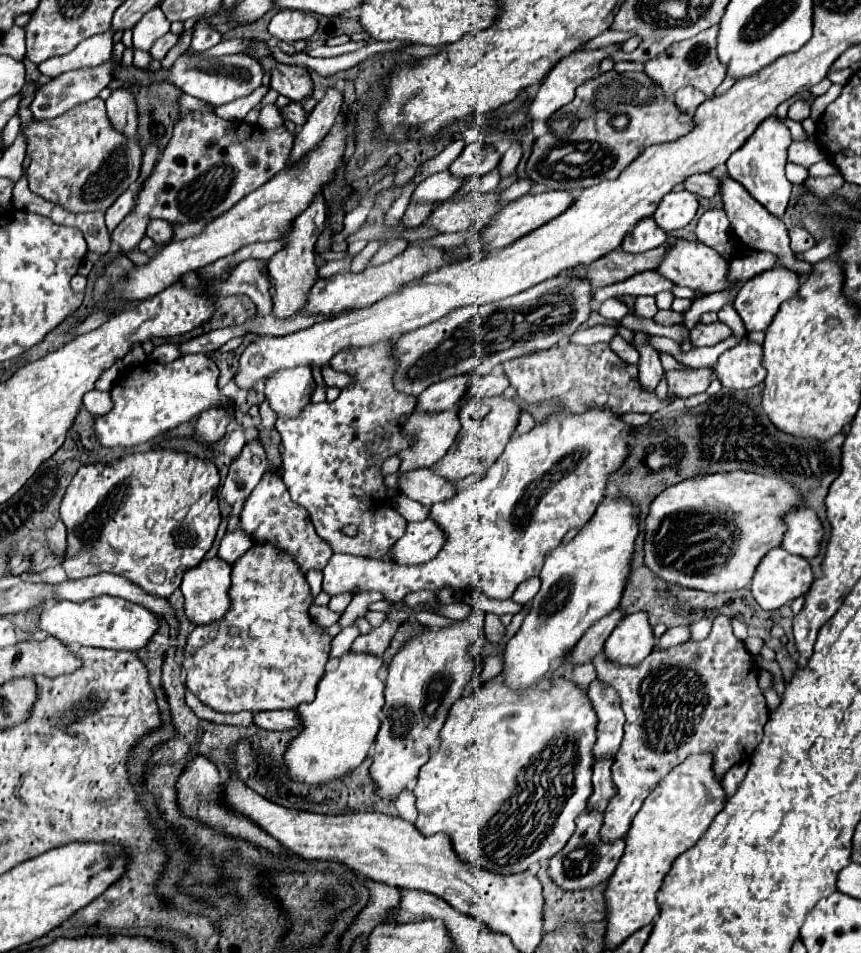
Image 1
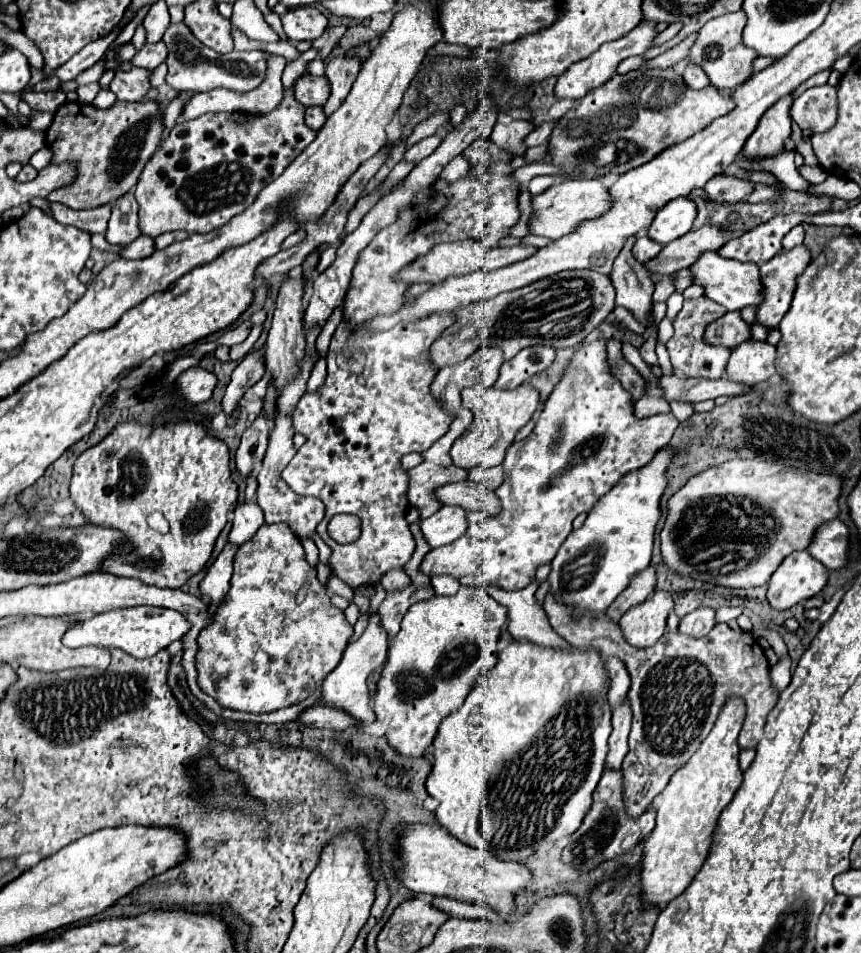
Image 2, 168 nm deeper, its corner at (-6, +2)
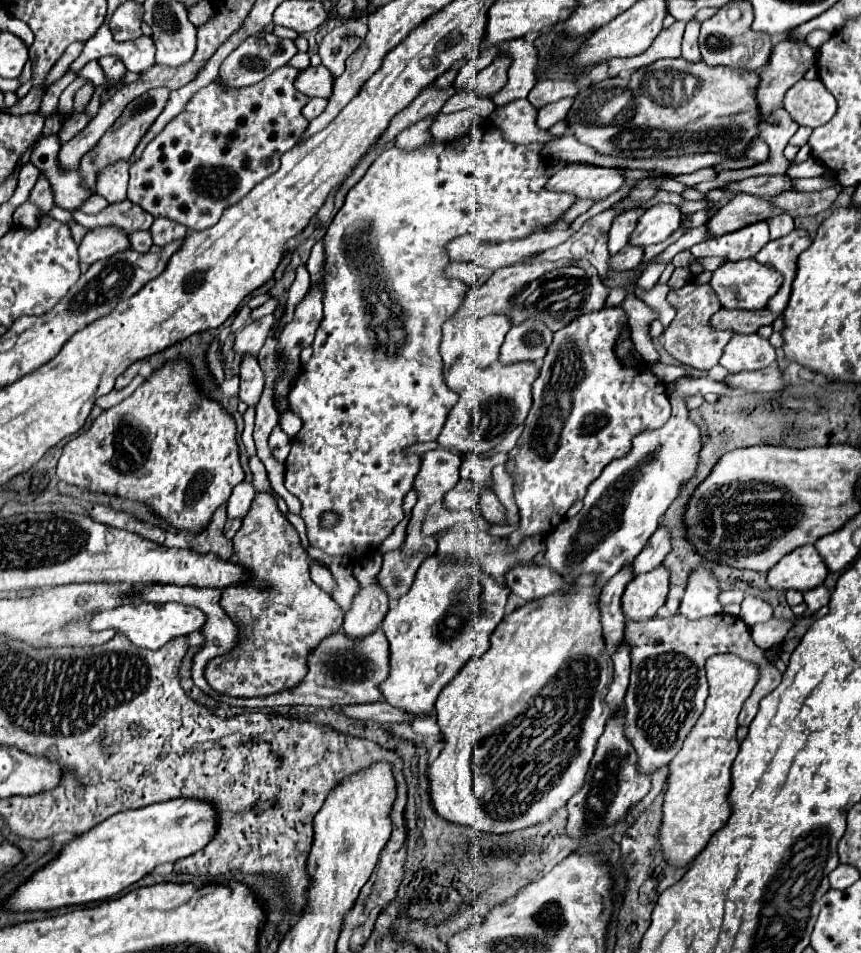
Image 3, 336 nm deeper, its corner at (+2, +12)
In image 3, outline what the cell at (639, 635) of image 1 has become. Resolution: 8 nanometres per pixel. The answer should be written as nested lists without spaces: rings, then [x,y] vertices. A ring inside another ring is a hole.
[[[657,566],[645,576],[635,576],[621,598],[621,608],[627,620],[647,622],[657,616],[657,610],[665,604],[669,590],[669,572]]]

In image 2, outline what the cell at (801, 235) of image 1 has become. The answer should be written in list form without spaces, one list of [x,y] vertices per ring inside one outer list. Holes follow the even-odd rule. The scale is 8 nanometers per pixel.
[[[795,226],[795,228],[783,238],[783,248],[785,248],[785,250],[791,250],[791,248],[803,244],[803,236],[805,236],[803,226]]]

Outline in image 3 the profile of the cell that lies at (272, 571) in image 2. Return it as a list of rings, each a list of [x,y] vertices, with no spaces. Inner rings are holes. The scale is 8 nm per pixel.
[[[257,492],[251,512],[245,516],[243,526],[233,538],[231,560],[249,570],[247,584],[235,584],[221,592],[221,608],[227,612],[227,616],[233,616],[233,622],[239,630],[239,642],[237,648],[231,648],[227,654],[209,660],[205,666],[205,680],[215,692],[239,698],[259,698],[291,690],[305,678],[309,654],[327,636],[341,630],[345,612],[331,594],[317,588],[317,584],[311,580],[309,554],[303,550],[293,524],[277,510],[275,498],[267,492]]]

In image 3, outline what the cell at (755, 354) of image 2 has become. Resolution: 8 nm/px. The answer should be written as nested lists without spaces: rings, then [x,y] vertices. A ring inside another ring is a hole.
[[[733,334],[725,346],[721,366],[729,372],[761,370],[775,362],[775,348],[757,334]]]

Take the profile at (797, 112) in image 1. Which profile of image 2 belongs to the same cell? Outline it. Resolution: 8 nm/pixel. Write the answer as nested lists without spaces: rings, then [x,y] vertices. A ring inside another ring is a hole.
[[[823,84],[805,90],[791,106],[791,118],[801,130],[827,132],[837,124],[837,92],[835,86]]]

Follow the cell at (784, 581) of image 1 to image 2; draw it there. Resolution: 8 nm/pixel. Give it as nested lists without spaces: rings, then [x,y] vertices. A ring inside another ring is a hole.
[[[809,552],[789,554],[769,580],[767,600],[775,610],[787,610],[801,600],[819,594],[827,584],[829,572]]]

